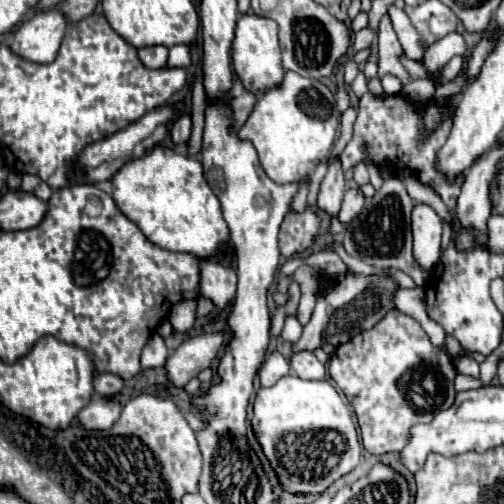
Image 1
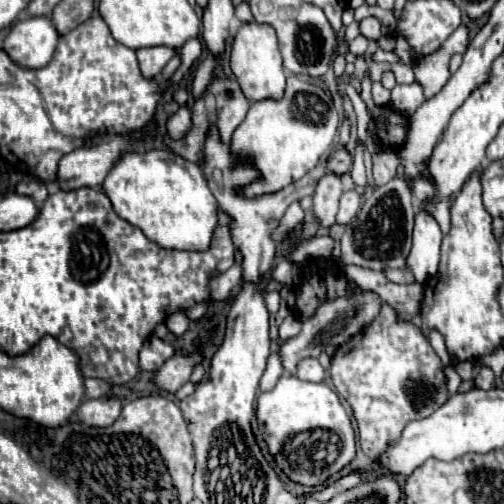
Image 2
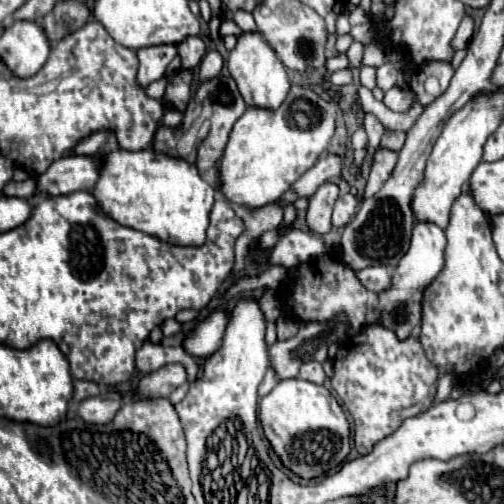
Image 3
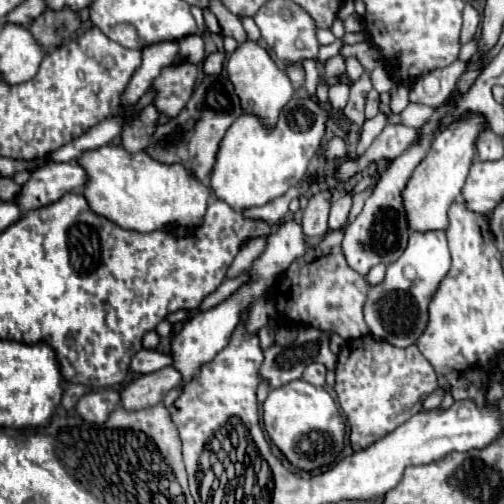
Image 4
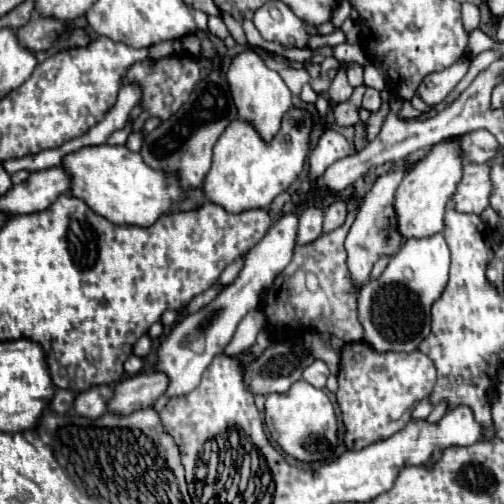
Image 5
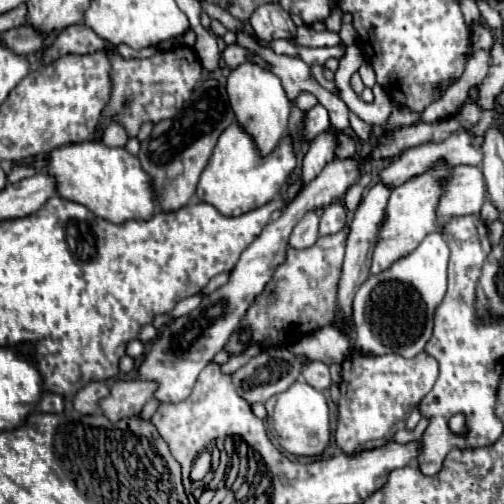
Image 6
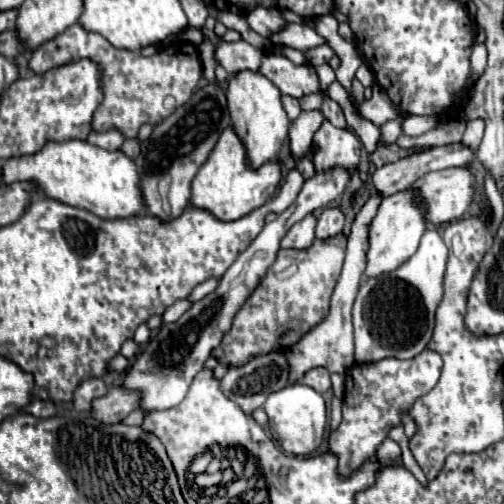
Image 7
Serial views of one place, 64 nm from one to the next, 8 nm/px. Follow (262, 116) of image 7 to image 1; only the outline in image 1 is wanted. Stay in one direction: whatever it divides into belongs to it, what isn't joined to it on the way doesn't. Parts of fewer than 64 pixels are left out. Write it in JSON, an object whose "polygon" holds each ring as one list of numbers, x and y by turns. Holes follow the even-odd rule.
{"polygon":[[254,14,240,16,236,26,236,38,232,42,232,70,242,80,244,88,256,96,282,86,284,68,282,68,282,56,278,46,278,28,274,20,260,18]]}

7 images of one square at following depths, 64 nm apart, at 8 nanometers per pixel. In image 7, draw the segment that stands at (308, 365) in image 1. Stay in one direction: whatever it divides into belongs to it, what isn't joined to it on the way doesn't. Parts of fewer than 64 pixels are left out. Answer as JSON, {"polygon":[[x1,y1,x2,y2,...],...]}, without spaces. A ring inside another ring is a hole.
{"polygon":[[314,368,310,372,306,372,306,376,302,378,302,384,314,388,316,392,324,394,326,390,332,388,332,382,330,382,330,374,326,368]]}

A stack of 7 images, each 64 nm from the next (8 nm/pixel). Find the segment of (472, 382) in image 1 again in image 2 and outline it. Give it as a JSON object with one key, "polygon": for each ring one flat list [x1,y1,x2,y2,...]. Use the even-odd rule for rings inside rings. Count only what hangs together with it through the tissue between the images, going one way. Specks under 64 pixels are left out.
{"polygon":[[448,364,448,366,444,368,444,376,446,376,446,388,448,388,448,394,454,394,454,392,458,390,458,386,460,386,460,376,458,376,458,372,454,370,452,364]]}

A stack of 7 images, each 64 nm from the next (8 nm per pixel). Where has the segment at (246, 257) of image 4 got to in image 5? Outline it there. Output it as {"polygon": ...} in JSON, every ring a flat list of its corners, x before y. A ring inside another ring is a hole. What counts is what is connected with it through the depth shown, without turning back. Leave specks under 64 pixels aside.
{"polygon":[[240,256,234,264,230,264,230,266,220,274,220,278,218,278,218,282,216,282,216,284,220,284,220,286,230,284,230,282,236,278,236,272,240,272,240,260,244,260,244,256]]}

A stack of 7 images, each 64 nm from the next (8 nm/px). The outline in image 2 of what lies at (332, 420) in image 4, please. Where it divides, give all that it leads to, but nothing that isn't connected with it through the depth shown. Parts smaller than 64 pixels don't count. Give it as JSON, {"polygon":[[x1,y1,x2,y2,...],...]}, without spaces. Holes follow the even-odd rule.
{"polygon":[[282,376,274,390,262,392,256,404,256,420,276,464,290,480,316,486,340,472,356,456,350,418,334,390,296,376]]}

